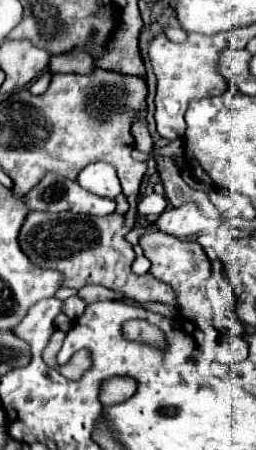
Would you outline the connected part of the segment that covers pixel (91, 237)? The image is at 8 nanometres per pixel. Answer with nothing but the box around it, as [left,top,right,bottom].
[17,211,177,305]

